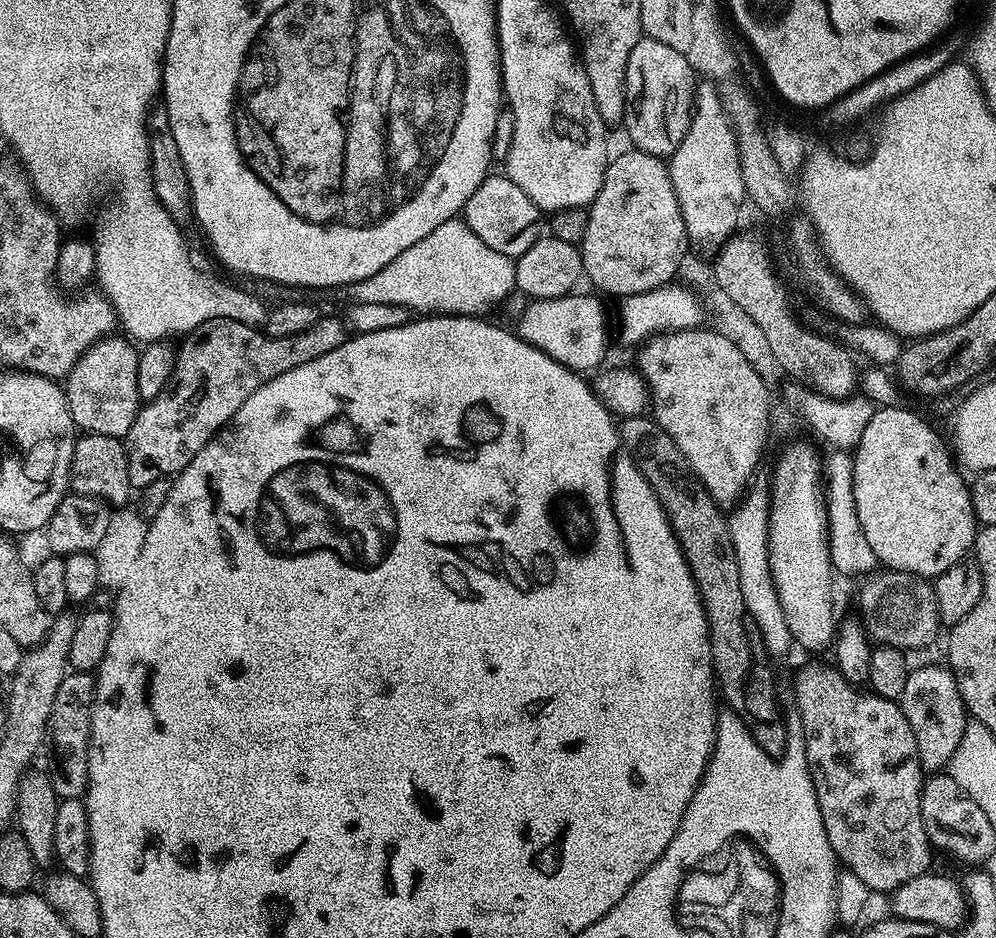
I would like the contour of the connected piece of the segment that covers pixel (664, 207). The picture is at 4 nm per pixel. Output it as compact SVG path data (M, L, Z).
M639 150L613 155L602 178L602 186L588 208L586 238L578 245L584 263L584 276L608 296L623 298L671 285L677 279L680 263L689 251L688 235L678 198L674 194L668 165L659 156Z

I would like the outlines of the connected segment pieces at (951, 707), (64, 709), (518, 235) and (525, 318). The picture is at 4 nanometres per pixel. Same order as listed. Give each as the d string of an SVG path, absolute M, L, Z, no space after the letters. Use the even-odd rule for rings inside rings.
M928 664L925 668L913 667L898 703L902 714L906 714L906 722L910 722L910 730L914 730L918 758L925 773L936 774L947 769L954 750L958 750L958 742L962 742L962 730L966 730L970 719L951 671L936 664Z
M69 671L62 678L54 697L47 728L47 743L52 743L56 769L51 769L54 794L60 800L79 800L88 791L88 743L92 703L96 697L96 678L92 672Z
M507 174L492 175L485 175L482 186L470 194L462 219L482 242L486 242L486 246L490 246L490 250L515 258L526 254L526 250L540 240L546 228L546 216L534 202L530 202L530 198L526 198L526 194L522 194L522 190L518 190L518 186L514 186Z
M578 292L556 299L532 300L528 304L516 326L520 339L542 350L569 371L587 372L603 363L608 346L608 322L598 299Z

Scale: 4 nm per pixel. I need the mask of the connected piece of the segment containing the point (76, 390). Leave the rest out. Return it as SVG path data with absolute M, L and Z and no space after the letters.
M109 334L97 344L91 344L68 372L66 395L70 414L77 429L85 433L127 437L130 426L142 407L138 394L138 348L131 339L123 339L119 340L116 334Z

